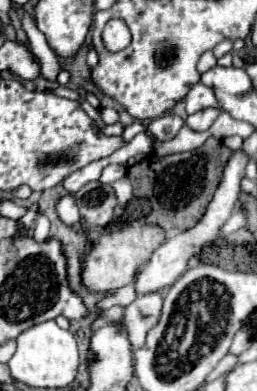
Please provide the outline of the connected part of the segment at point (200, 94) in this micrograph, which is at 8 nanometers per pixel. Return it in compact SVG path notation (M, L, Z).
M196 83L188 95L184 97L184 103L186 103L186 111L188 115L200 111L200 109L206 109L206 107L216 107L218 101L216 101L216 95L212 93L212 89L208 89L206 85L202 83Z

